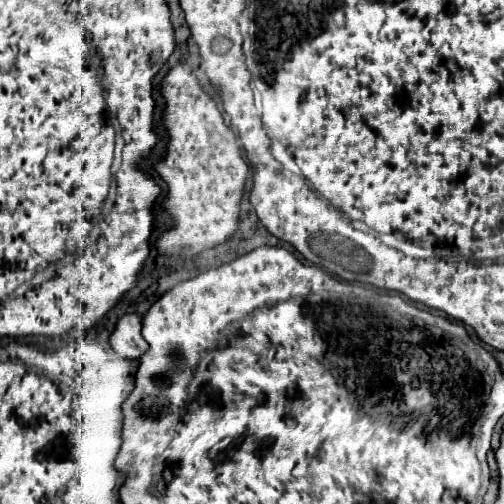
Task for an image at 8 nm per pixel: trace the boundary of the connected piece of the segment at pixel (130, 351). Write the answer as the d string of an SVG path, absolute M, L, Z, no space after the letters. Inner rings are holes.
M130 313L124 315L114 333L110 335L110 347L116 355L124 357L124 359L140 359L146 351L148 351L148 343L144 341L142 333L142 317L138 313Z

